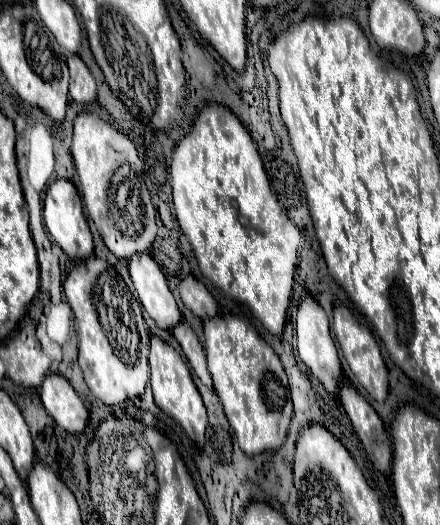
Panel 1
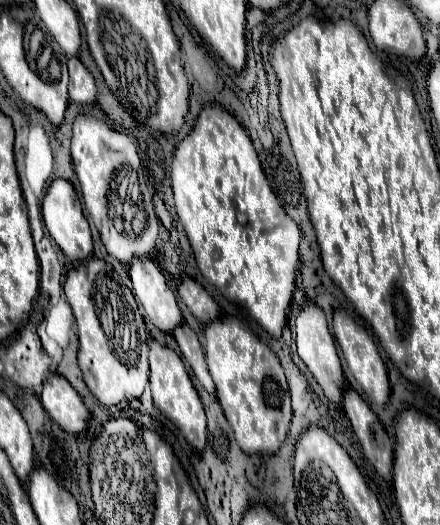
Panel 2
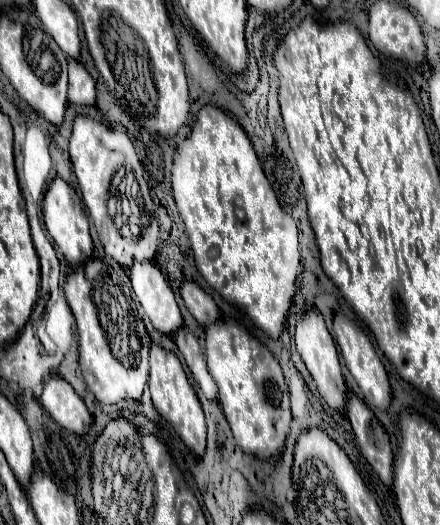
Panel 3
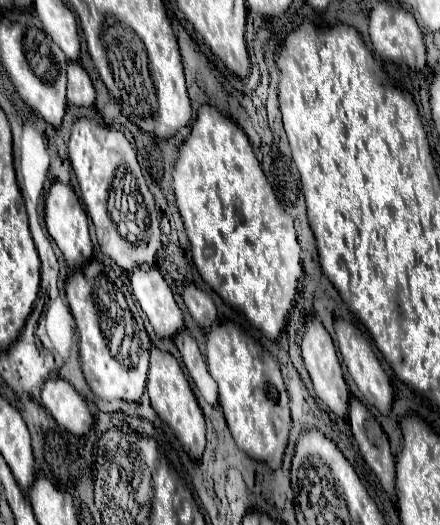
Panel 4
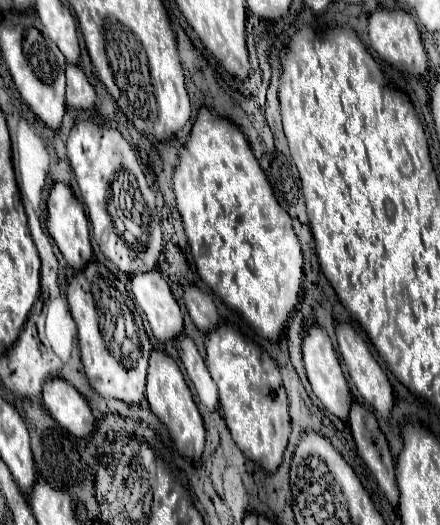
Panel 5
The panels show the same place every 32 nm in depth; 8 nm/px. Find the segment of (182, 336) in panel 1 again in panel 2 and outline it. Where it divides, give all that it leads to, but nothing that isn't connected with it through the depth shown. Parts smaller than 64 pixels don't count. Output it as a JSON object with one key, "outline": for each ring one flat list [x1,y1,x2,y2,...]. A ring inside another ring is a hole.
{"outline":[[182,324,178,326,172,336,176,338,178,346,180,346,180,352,182,356,186,358,186,362,190,364,194,376,200,380,200,384,204,386,204,390,214,396,216,394,216,388,214,388,214,382,212,382,212,376,208,372,208,366,206,366,206,360,204,360,204,350,196,338,196,334,190,330,188,324]]}

